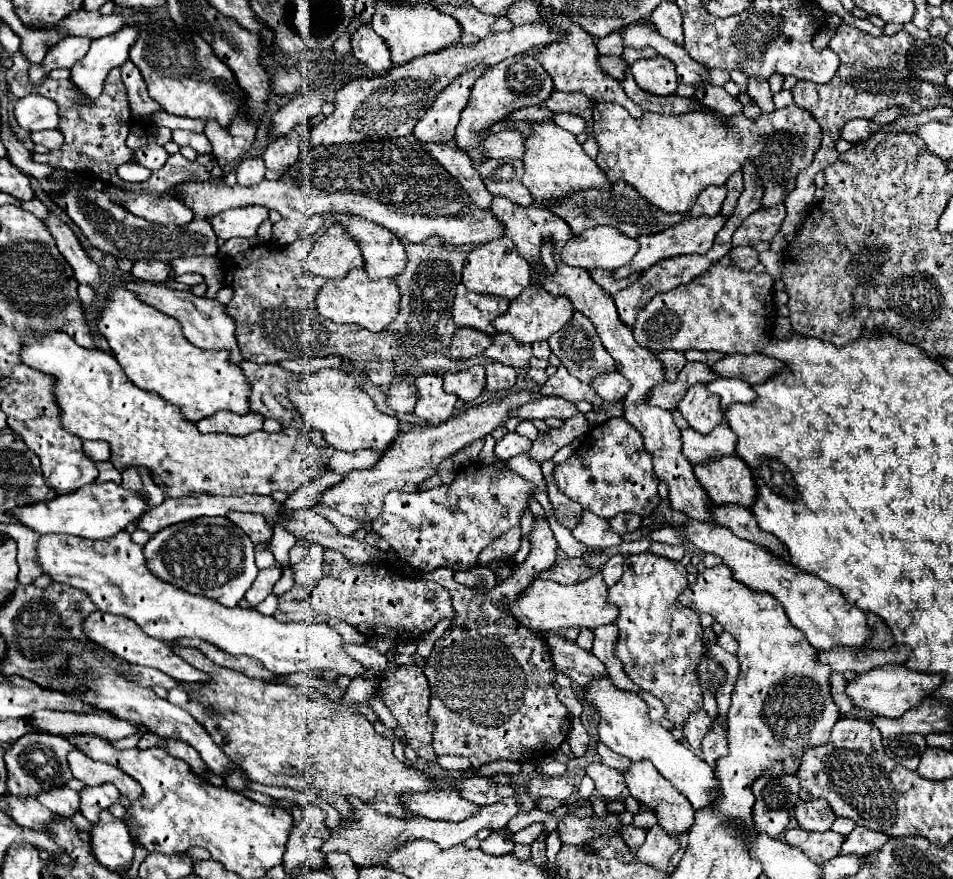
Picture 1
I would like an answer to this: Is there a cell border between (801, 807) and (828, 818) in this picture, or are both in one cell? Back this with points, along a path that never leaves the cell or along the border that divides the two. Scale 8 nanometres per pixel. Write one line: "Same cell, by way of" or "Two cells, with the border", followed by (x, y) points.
Same cell, by way of (806, 822), (826, 822)

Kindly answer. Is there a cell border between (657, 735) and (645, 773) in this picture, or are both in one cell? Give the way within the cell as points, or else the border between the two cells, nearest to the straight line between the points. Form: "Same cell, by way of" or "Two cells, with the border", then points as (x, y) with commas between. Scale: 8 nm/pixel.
Two cells, with the border (631, 762), (651, 761), (652, 765), (658, 770), (658, 773), (688, 798), (695, 811)

